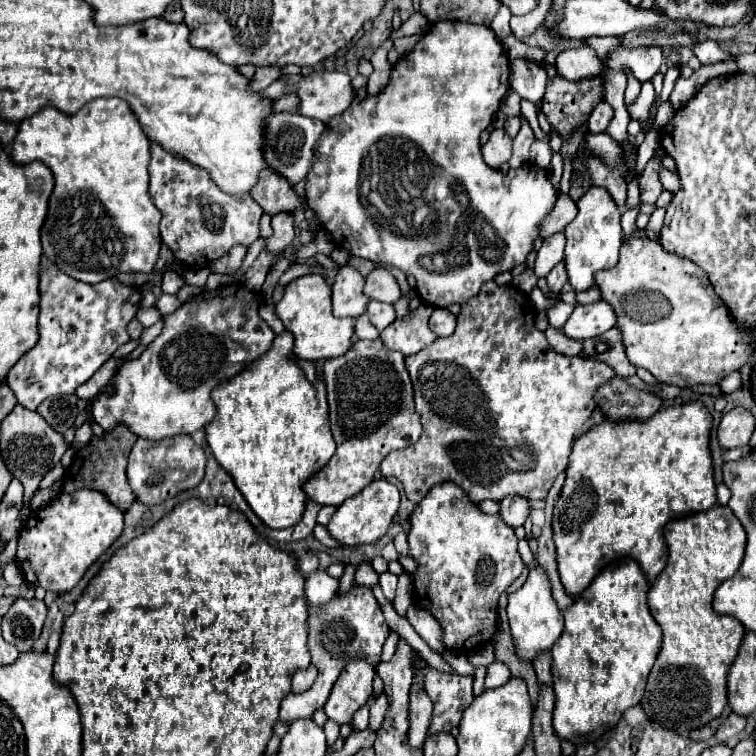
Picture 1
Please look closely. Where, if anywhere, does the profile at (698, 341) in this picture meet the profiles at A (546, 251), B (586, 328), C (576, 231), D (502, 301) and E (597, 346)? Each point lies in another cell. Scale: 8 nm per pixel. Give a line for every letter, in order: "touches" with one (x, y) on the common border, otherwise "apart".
A: apart
B: touches (612, 310)
C: touches (609, 267)
D: apart
E: touches (624, 347)

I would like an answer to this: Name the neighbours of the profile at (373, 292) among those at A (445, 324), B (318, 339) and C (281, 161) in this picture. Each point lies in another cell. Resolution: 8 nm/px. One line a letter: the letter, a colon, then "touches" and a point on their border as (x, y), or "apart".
A: apart
B: apart
C: apart

